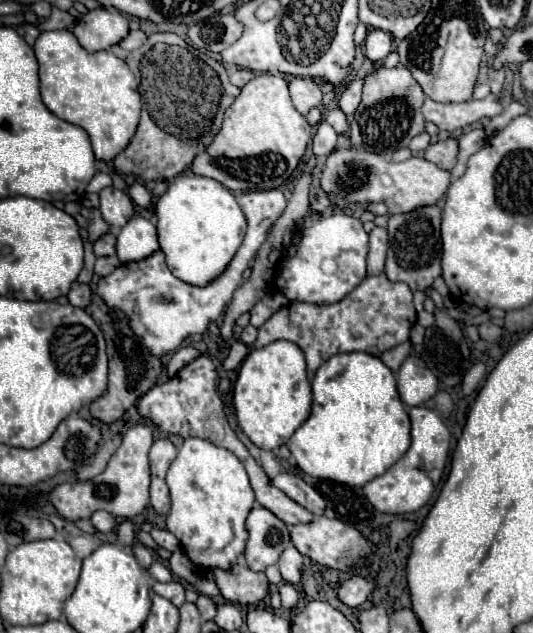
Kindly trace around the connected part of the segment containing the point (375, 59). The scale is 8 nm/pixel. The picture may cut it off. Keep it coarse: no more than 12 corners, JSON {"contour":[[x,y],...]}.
{"contour":[[371,30],[365,40],[365,56],[381,64],[393,50],[393,36]]}

